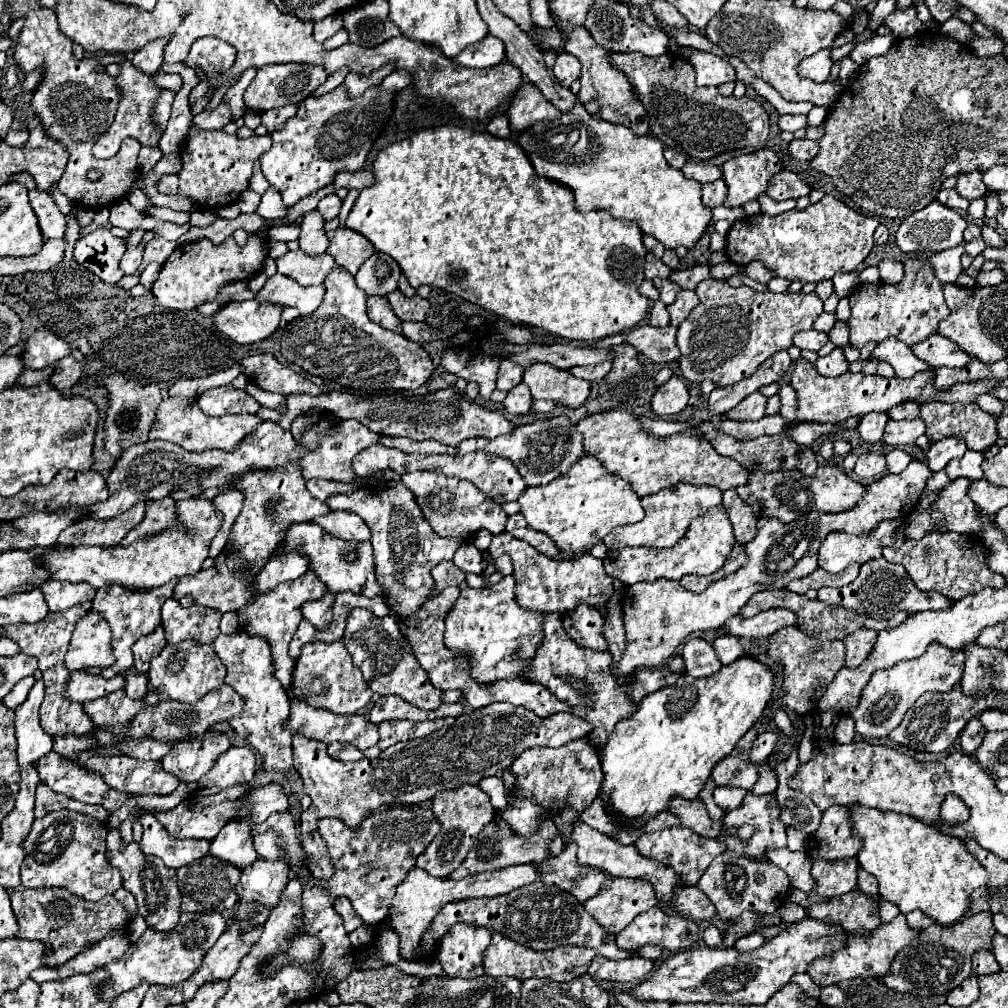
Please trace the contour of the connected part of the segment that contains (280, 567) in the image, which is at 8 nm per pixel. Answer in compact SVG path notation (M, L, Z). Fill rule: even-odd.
M279 552L267 562L263 572L257 576L257 580L253 584L253 594L259 596L259 594L275 588L279 582L297 580L307 570L309 570L307 558L299 556L299 552Z

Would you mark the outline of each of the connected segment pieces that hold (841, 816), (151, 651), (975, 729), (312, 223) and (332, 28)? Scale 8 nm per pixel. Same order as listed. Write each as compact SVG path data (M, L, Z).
M831 806L821 820L819 830L811 836L809 842L809 856L825 858L825 860L839 860L857 856L863 842L859 836L851 832L851 808L847 806Z
M159 624L159 628L155 628L155 632L139 638L133 644L133 656L135 656L135 670L145 674L149 670L149 662L153 656L157 656L163 648L165 648L167 640L163 634L163 626Z
M975 716L975 718L963 728L963 732L961 732L961 736L959 736L959 744L961 744L963 752L965 752L965 754L973 754L973 752L979 748L983 736L985 736L985 728L983 728L981 720Z
M311 210L303 214L303 222L301 222L301 234L299 234L299 244L301 250L307 254L321 254L327 250L329 240L327 234L323 230L323 216L319 216L319 210Z
M339 14L327 16L327 18L313 24L313 36L315 36L317 42L325 42L327 38L331 38L341 28L343 28L343 20L341 20Z

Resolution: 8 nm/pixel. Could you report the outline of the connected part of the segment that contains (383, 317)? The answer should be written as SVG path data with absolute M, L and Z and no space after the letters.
M369 296L367 298L367 314L369 314L369 318L373 322L381 324L383 328L393 330L393 332L401 332L401 328L399 328L401 320L393 314L387 298L383 298L383 296Z

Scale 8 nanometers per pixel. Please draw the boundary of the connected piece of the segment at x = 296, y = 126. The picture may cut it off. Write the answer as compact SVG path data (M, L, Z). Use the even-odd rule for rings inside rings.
M379 84L363 92L363 96L347 96L347 88L337 86L323 96L309 96L283 128L271 132L273 146L259 162L265 178L275 186L285 206L297 204L311 192L331 184L337 172L357 172L365 166L375 138L385 128L395 106L395 90L383 90Z

